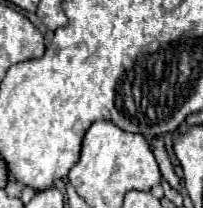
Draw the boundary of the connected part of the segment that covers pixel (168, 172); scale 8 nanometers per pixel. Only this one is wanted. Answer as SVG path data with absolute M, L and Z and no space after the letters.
M154 138L154 154L156 154L156 160L158 160L158 166L160 166L160 172L162 172L162 176L164 176L164 180L176 190L176 192L184 192L184 188L182 188L182 182L180 182L180 178L174 174L174 168L172 168L172 164L170 164L170 158L168 158L168 154L166 154L166 150L164 150L164 144L162 144L162 140L156 140Z

